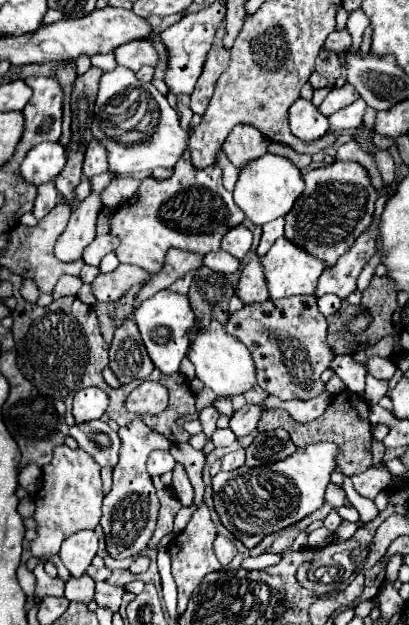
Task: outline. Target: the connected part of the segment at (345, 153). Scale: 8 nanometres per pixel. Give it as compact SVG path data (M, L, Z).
M348 141L348 143L340 145L338 153L336 153L336 159L338 161L356 161L356 163L360 163L368 171L372 187L376 187L378 191L382 191L382 177L378 177L376 161L372 159L372 155L368 155L366 151L362 151L354 141Z

